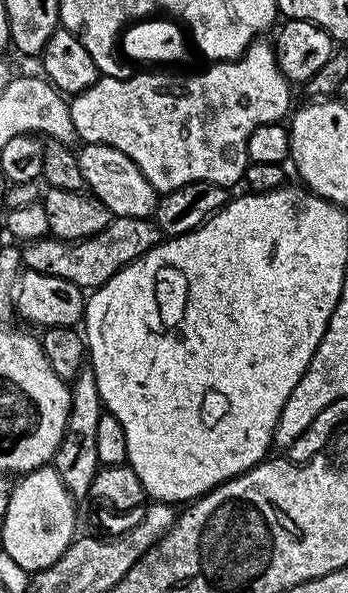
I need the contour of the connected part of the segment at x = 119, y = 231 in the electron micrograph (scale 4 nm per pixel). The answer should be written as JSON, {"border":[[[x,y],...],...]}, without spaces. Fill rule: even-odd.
{"border":[[[137,216],[112,217],[110,224],[91,238],[82,238],[79,242],[66,242],[60,238],[38,238],[22,247],[23,263],[27,270],[45,276],[57,276],[77,284],[80,290],[87,292],[97,286],[103,286],[119,270],[133,260],[145,256],[161,241],[161,231],[151,218]]]}

